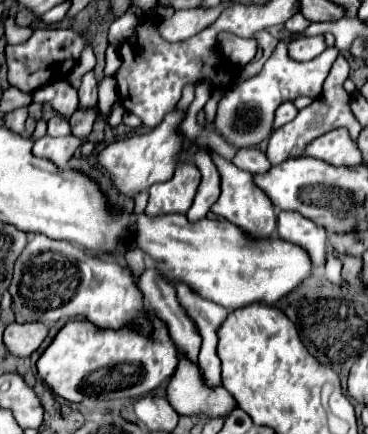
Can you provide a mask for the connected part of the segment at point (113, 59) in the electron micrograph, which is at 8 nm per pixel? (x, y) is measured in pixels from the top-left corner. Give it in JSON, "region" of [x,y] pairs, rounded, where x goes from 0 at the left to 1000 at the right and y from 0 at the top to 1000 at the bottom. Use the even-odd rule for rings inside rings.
{"region":[[[296,101],[285,118],[283,171],[307,175],[326,150],[329,141],[321,124],[321,111]]]}

